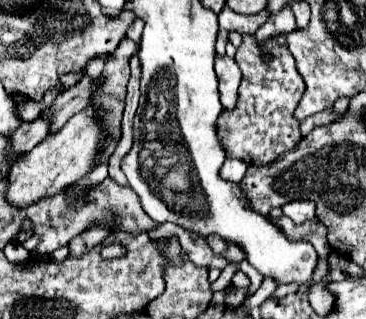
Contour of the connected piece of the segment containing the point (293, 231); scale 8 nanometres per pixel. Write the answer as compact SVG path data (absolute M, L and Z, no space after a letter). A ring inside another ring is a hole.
M282 216L278 220L272 220L274 226L278 226L288 240L306 240L310 242L318 256L322 258L328 258L330 254L330 246L326 244L326 228L322 228L322 222L320 220L310 220L310 222L304 222L304 224L294 224L290 218Z

